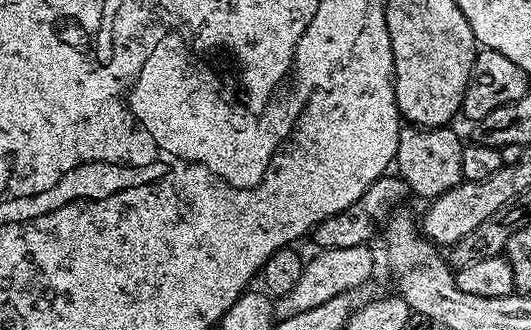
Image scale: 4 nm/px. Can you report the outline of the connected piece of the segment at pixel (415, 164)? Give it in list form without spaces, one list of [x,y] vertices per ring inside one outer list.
[[[451,126],[442,128],[400,127],[394,167],[415,196],[417,194],[427,196],[426,198],[434,198],[463,183],[461,154],[465,144],[464,141],[459,141],[459,136],[453,129],[454,127]]]

